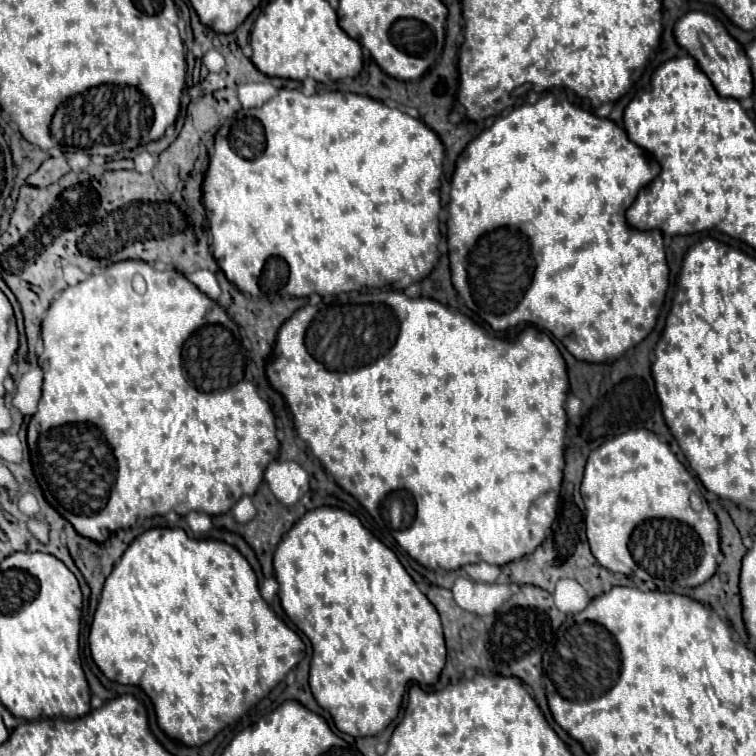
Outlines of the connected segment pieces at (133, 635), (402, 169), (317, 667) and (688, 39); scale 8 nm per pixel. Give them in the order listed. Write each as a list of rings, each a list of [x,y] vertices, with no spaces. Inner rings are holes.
[[[170,527],[148,529],[130,543],[130,547],[124,551],[124,555],[114,565],[112,573],[108,575],[108,579],[104,583],[102,597],[100,597],[98,609],[94,613],[92,627],[90,627],[90,651],[92,651],[92,659],[96,661],[100,671],[112,681],[142,687],[154,703],[158,725],[164,729],[164,733],[190,747],[208,743],[224,727],[236,723],[254,703],[264,699],[286,677],[286,673],[294,665],[300,663],[300,659],[304,657],[304,649],[306,649],[306,645],[300,639],[300,635],[296,631],[292,631],[262,599],[254,569],[250,567],[246,557],[234,545],[228,545],[218,539],[192,539],[186,535],[184,529],[170,529]]]
[[[280,89],[278,95],[266,101],[258,109],[242,109],[232,119],[230,127],[222,127],[216,133],[214,153],[210,157],[210,167],[204,177],[204,205],[212,211],[210,217],[210,235],[214,247],[214,259],[226,277],[244,293],[252,297],[276,299],[282,293],[292,297],[308,297],[312,293],[332,295],[332,293],[348,293],[360,291],[362,287],[396,287],[398,291],[408,285],[422,281],[434,269],[438,261],[438,243],[440,243],[440,177],[442,177],[442,161],[446,149],[440,137],[420,119],[412,119],[404,111],[390,109],[382,101],[372,99],[368,95],[358,93],[316,93],[304,95],[298,89]]]
[[[318,507],[312,509],[308,513],[304,513],[294,525],[292,529],[282,537],[276,553],[274,553],[274,571],[276,571],[276,579],[280,583],[280,601],[284,611],[288,613],[288,617],[308,635],[308,639],[312,641],[312,649],[314,649],[314,657],[310,663],[310,689],[316,697],[316,701],[330,711],[330,715],[334,717],[336,727],[342,733],[354,735],[354,737],[368,737],[368,735],[378,735],[380,731],[386,729],[386,725],[398,715],[400,705],[402,705],[402,697],[406,693],[408,683],[420,683],[420,685],[434,685],[442,667],[444,667],[444,659],[446,659],[446,647],[444,647],[444,635],[442,635],[442,625],[440,625],[440,617],[436,607],[428,601],[428,597],[418,589],[418,585],[414,583],[414,579],[408,575],[408,571],[404,569],[404,565],[398,561],[396,553],[386,547],[378,537],[374,537],[364,525],[362,521],[340,509],[340,507]]]
[[[690,11],[682,19],[678,19],[674,27],[674,35],[678,43],[690,51],[690,55],[698,61],[700,69],[708,75],[712,85],[722,97],[734,97],[734,99],[746,99],[754,93],[754,79],[750,71],[750,61],[746,57],[744,47],[728,33],[728,29],[722,25],[722,21],[710,13],[704,11]]]

